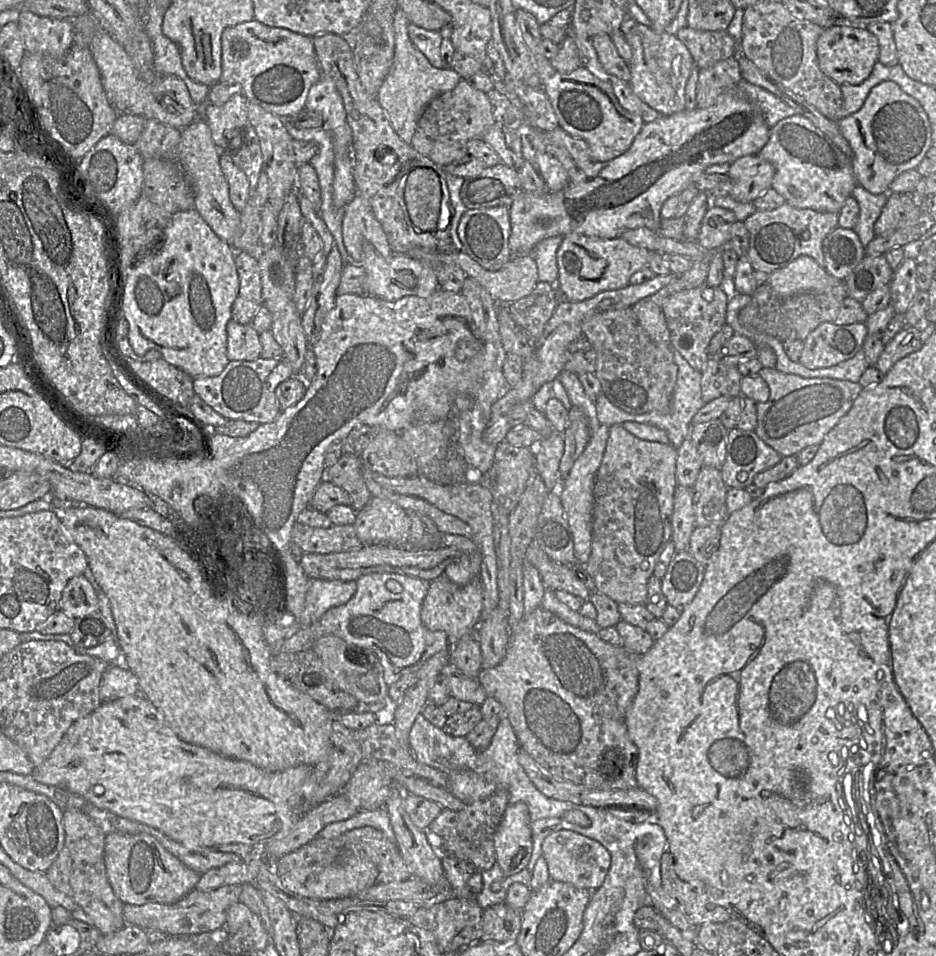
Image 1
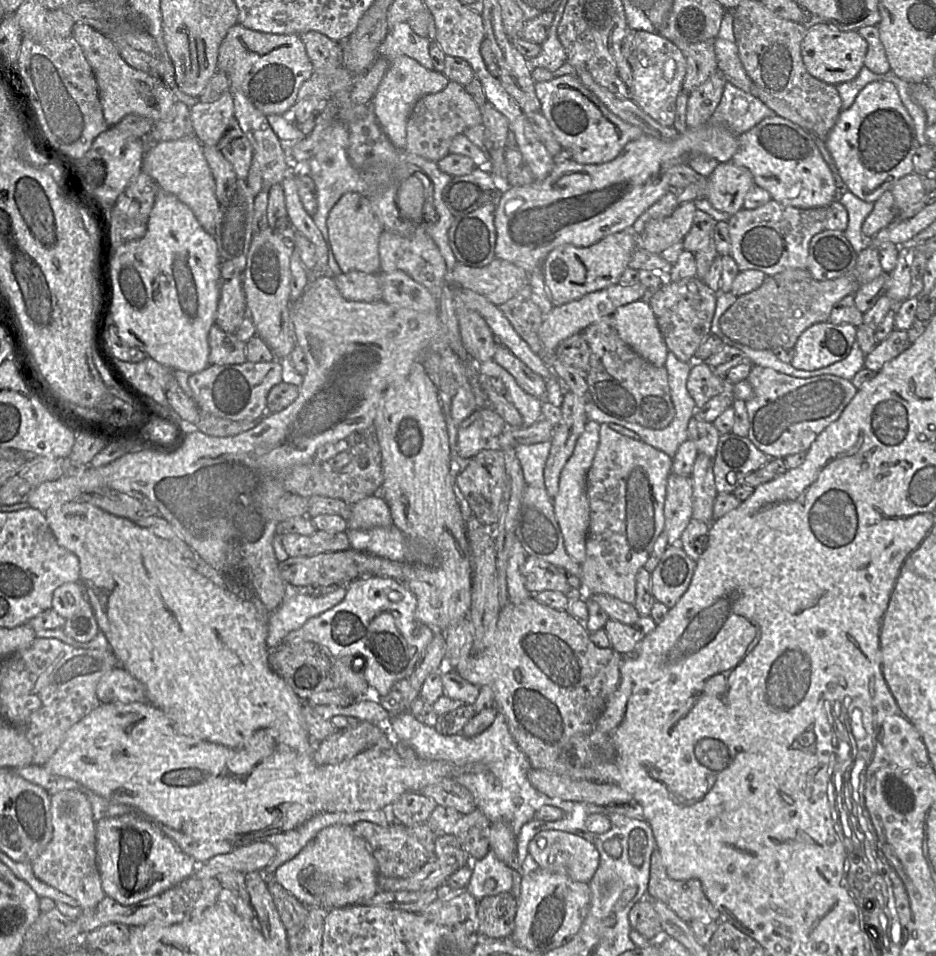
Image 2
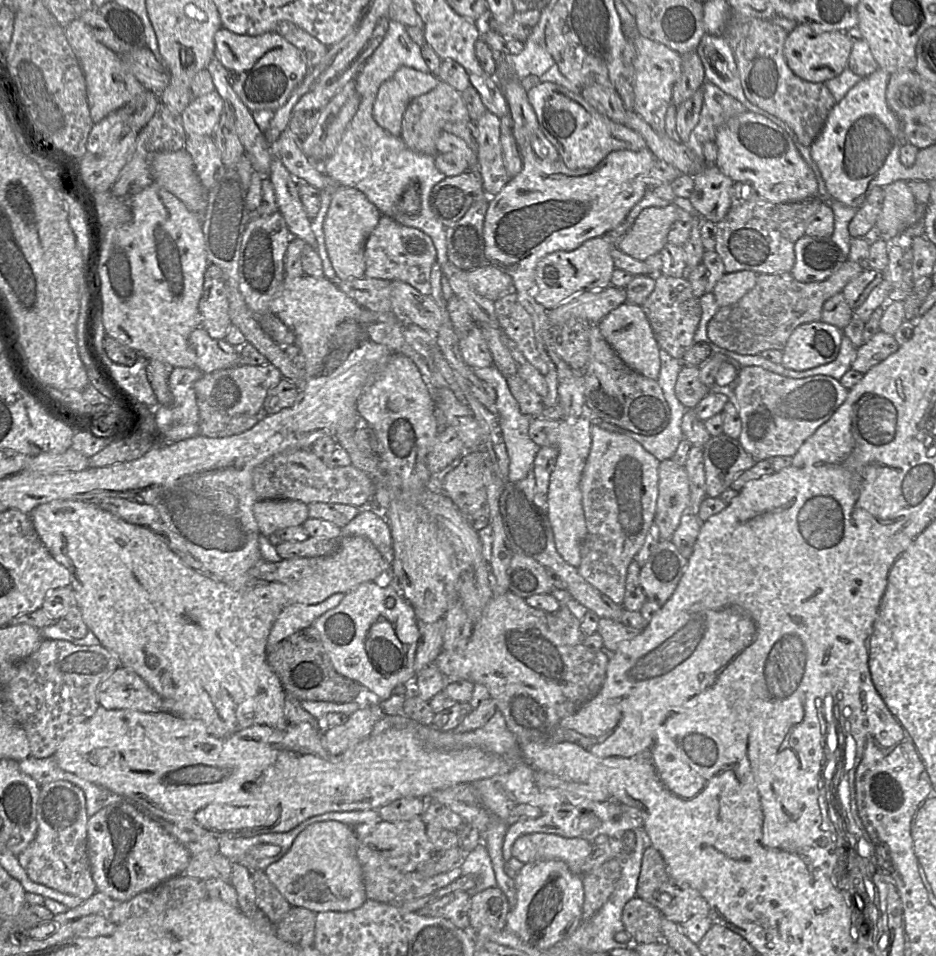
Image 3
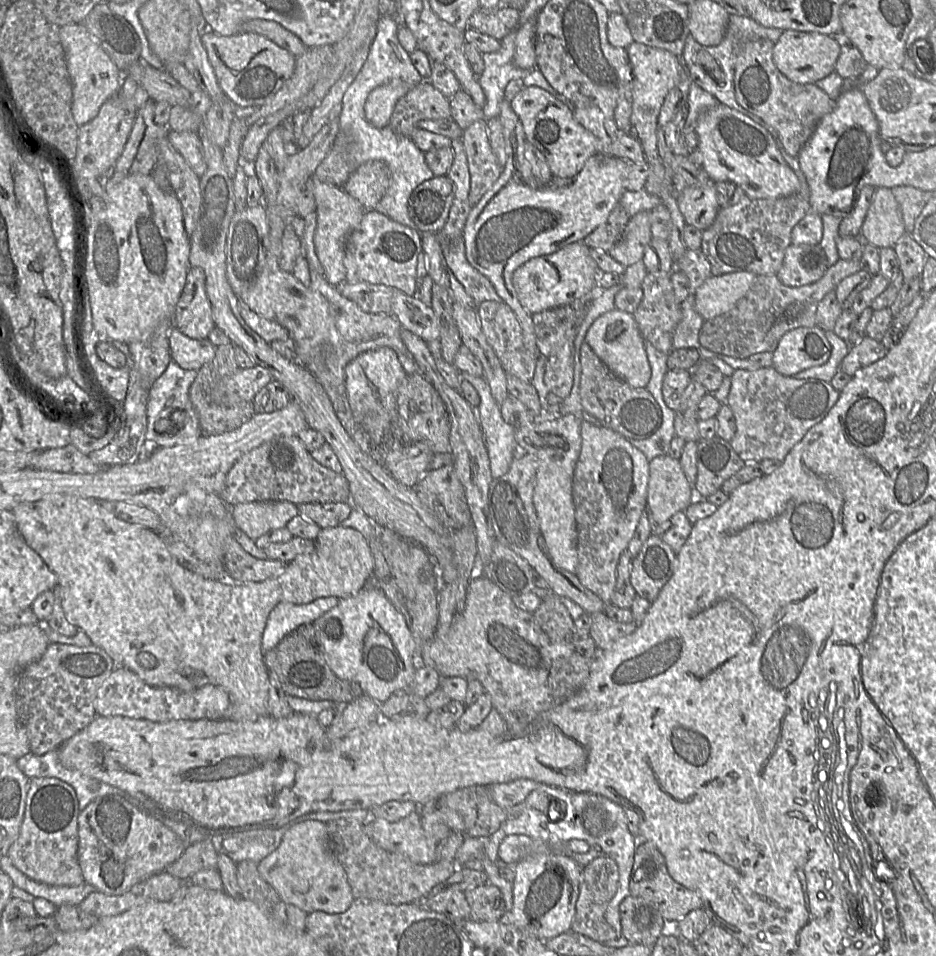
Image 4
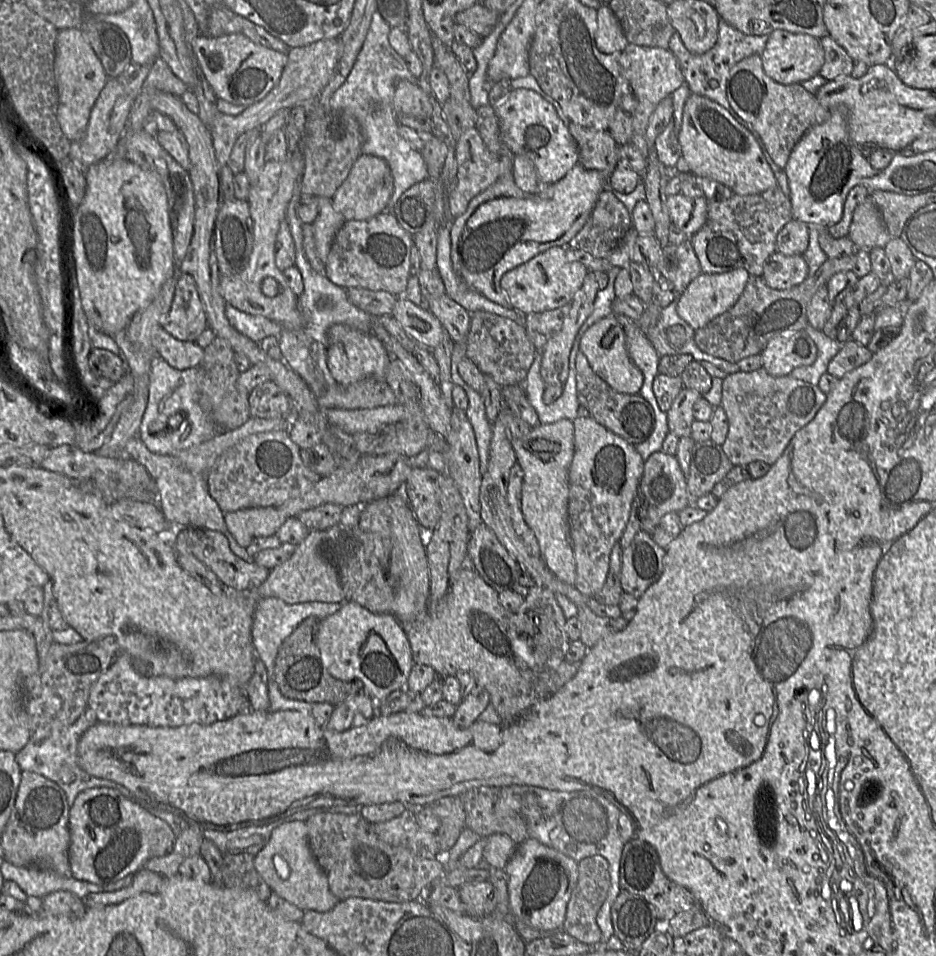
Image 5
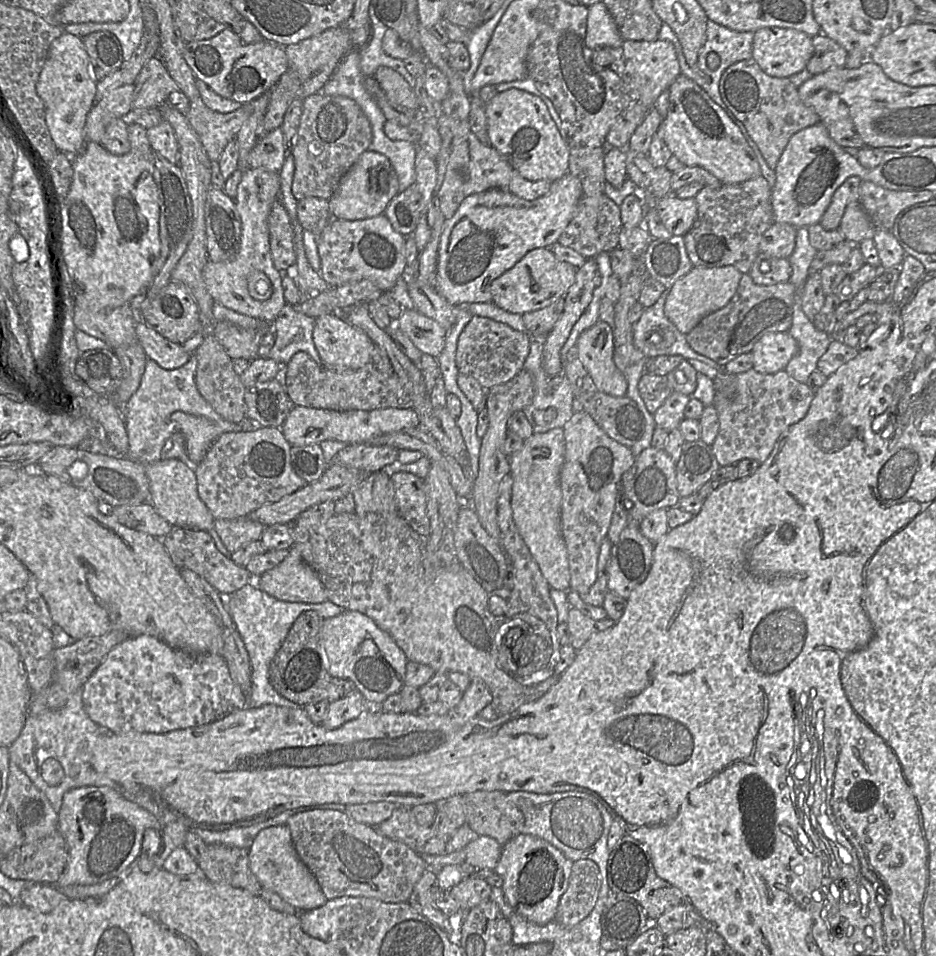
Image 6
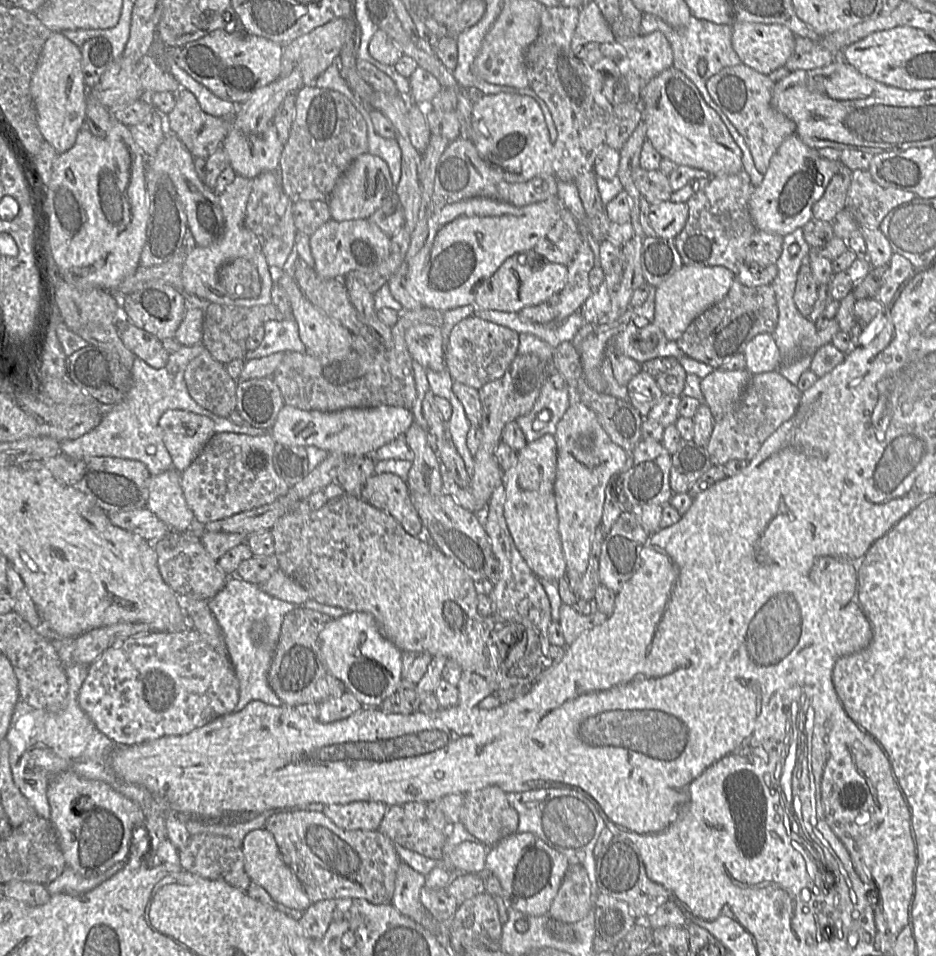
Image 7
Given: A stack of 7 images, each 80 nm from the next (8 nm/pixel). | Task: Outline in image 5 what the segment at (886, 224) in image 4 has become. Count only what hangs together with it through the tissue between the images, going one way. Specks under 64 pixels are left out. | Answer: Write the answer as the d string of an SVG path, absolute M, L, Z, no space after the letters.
M870 195L854 210L848 237L859 248L867 250L874 247L884 248L892 238Z

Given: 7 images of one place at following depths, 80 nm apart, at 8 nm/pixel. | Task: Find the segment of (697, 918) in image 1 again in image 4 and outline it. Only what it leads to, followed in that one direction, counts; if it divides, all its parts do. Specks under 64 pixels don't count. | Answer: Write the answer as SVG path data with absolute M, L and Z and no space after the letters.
M639 839L636 846L633 867L629 879L629 891L632 896L652 902L666 922L676 923L690 911L700 909L703 902L693 890L676 882L668 873L664 856L656 845Z

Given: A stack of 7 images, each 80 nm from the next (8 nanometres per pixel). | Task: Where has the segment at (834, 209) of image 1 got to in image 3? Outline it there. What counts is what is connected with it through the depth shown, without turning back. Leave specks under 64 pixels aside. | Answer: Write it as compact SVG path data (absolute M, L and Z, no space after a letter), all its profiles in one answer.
M749 111L734 116L717 130L714 142L717 158L713 165L733 181L752 186L762 199L772 203L823 199L822 182L801 155L792 133L769 118Z

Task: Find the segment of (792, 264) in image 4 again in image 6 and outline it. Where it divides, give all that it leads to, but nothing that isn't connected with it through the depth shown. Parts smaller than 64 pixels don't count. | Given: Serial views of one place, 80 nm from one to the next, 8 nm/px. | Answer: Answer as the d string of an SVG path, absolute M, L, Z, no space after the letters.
M759 254L746 274L749 274L756 284L774 285L789 282L791 273L792 267L788 258Z

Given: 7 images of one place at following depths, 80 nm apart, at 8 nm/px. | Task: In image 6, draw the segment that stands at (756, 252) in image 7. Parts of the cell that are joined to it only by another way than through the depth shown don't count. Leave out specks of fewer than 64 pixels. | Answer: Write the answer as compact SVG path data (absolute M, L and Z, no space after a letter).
M774 223L762 236L760 254L788 258L795 249L797 230L787 223Z

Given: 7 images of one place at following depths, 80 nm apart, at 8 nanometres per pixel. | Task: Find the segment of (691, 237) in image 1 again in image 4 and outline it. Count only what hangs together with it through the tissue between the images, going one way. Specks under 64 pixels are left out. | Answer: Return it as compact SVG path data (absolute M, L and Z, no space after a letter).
M641 211L630 218L621 238L608 253L619 263L629 266L642 260L644 249L651 240L651 212Z

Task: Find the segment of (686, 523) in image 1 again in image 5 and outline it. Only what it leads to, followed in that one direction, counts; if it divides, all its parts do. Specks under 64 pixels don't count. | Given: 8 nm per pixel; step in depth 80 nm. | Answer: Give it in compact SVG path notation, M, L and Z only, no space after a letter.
M658 451L644 461L644 471L631 507L631 510L637 509L641 516L643 531L651 534L665 514L683 510L692 500L687 489L687 479L675 456Z

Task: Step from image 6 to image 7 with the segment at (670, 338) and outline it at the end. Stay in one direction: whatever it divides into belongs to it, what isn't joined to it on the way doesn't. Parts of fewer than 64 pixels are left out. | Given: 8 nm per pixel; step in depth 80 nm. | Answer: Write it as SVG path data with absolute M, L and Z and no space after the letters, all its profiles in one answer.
M654 287L647 300L640 306L628 309L619 317L619 330L610 340L621 354L639 363L654 357L685 356L676 341L666 339L654 323Z

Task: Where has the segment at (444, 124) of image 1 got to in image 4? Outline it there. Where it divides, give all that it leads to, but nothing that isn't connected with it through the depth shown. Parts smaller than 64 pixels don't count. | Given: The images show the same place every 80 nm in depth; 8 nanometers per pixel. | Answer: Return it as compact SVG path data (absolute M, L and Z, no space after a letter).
M424 81L412 87L398 100L391 116L390 126L395 132L410 138L420 121L430 119L452 119L450 98L445 97L431 82Z

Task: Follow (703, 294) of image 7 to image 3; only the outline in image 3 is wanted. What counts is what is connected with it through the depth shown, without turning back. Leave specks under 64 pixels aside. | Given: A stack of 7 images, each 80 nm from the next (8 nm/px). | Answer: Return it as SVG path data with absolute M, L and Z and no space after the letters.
M739 271L726 273L715 284L712 294L720 308L727 307L748 293L756 284L758 273Z

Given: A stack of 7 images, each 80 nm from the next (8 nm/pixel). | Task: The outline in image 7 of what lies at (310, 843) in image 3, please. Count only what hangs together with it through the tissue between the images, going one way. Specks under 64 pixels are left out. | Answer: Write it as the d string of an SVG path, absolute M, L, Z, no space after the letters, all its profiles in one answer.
M265 828L250 831L242 841L244 867L251 881L262 886L278 903L287 907L305 911L311 901L308 898L301 882L284 862L274 836Z

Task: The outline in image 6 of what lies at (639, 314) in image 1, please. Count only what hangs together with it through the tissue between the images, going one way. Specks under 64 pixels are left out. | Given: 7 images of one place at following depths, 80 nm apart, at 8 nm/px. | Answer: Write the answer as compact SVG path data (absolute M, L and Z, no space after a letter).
M598 320L579 336L578 357L596 387L613 396L624 396L628 381L613 360L614 329L607 322Z

